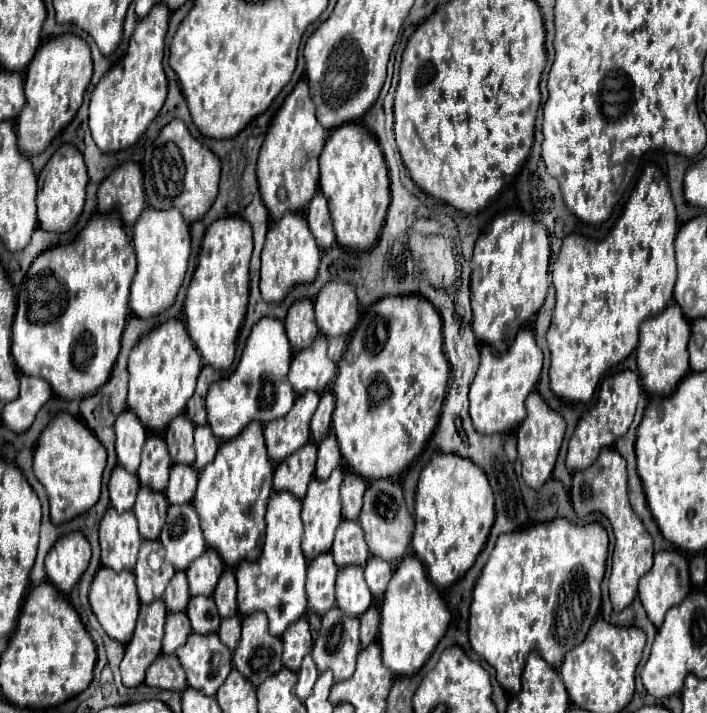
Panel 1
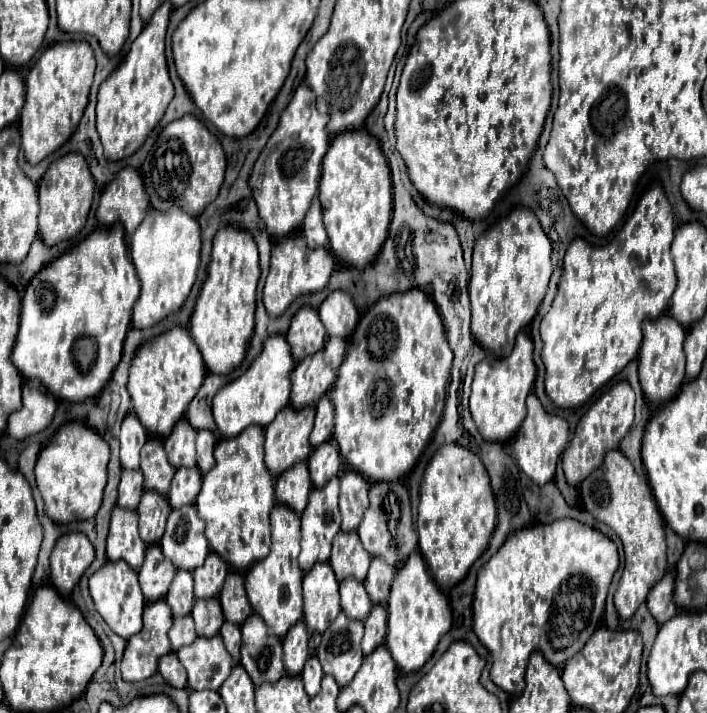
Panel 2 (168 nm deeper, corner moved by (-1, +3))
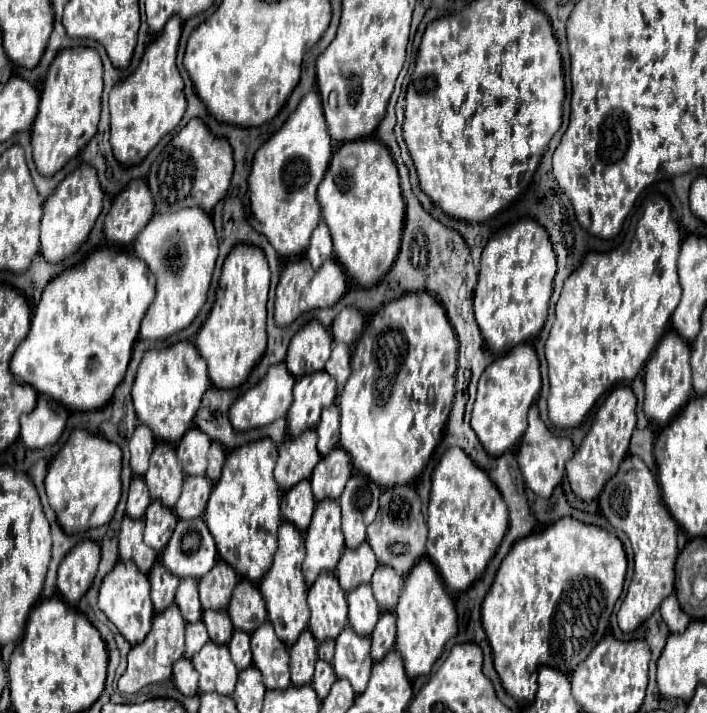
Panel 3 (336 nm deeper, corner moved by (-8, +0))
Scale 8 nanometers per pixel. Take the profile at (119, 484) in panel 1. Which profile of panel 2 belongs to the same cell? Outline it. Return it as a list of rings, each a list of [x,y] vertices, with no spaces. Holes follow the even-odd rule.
[[[123,470],[121,472],[121,484],[119,484],[119,500],[117,504],[121,508],[135,510],[139,504],[139,498],[143,494],[143,474],[139,470]]]

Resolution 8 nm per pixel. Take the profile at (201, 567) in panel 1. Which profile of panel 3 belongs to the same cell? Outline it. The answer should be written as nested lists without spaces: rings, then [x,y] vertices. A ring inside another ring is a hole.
[[[218,561],[210,575],[198,583],[200,603],[204,609],[226,609],[232,597],[232,591],[238,583],[238,573],[228,565]]]

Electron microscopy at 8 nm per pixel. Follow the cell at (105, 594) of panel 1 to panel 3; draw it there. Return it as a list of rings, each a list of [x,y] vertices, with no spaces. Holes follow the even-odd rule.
[[[120,561],[110,575],[100,585],[98,595],[98,607],[104,611],[104,615],[118,627],[118,631],[124,635],[124,639],[130,645],[138,645],[146,639],[152,619],[154,619],[154,607],[150,601],[150,583],[144,573],[138,571],[138,567],[132,561]]]

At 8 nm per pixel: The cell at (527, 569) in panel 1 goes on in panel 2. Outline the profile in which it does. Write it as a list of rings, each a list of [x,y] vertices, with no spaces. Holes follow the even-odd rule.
[[[563,518],[563,520],[555,520],[551,524],[537,524],[537,526],[527,526],[527,528],[521,528],[521,530],[515,530],[507,540],[505,544],[497,550],[495,556],[491,556],[491,560],[481,568],[479,576],[477,576],[477,588],[475,588],[475,598],[473,598],[473,632],[475,636],[479,638],[479,642],[493,654],[493,668],[491,668],[491,680],[503,688],[505,692],[509,694],[517,694],[517,692],[523,692],[525,688],[525,668],[527,668],[527,660],[529,660],[529,654],[533,650],[543,650],[543,656],[547,662],[551,662],[553,666],[561,666],[565,664],[571,656],[575,656],[583,646],[585,642],[591,638],[591,634],[601,626],[603,622],[603,610],[605,610],[605,598],[607,598],[607,590],[609,590],[609,584],[611,584],[611,578],[615,574],[619,566],[619,556],[617,556],[617,546],[605,536],[601,534],[599,530],[591,528],[591,526],[585,526],[577,520],[571,520],[571,518]]]

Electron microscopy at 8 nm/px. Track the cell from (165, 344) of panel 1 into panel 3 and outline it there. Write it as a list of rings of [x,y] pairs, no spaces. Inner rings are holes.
[[[180,341],[168,349],[146,351],[132,389],[132,403],[142,425],[150,427],[156,439],[176,445],[182,435],[192,427],[194,413],[200,407],[202,395],[208,391],[210,379],[206,361],[196,347],[188,341]]]

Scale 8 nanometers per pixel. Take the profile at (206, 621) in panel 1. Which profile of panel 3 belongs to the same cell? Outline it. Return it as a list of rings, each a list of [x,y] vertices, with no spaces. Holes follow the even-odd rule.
[[[220,609],[220,611],[204,611],[202,621],[204,621],[204,625],[208,629],[208,635],[210,635],[210,639],[214,643],[226,645],[232,639],[234,627],[230,623],[230,615],[224,609]]]

